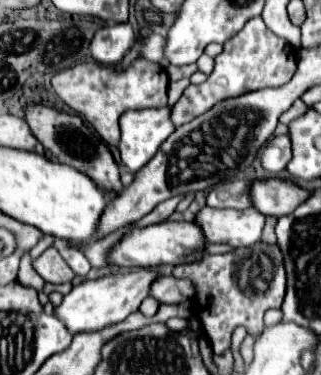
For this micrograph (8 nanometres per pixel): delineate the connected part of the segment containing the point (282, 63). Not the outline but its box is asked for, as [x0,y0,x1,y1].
[171,16,297,128]

